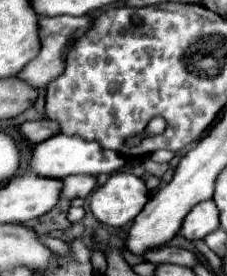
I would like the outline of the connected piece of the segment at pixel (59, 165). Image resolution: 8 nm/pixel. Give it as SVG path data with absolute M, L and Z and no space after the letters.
M53 135L47 141L35 145L33 149L33 157L31 157L31 171L35 175L43 175L43 177L53 177L53 179L63 179L67 175L79 175L79 173L87 173L87 175L101 175L101 173L115 173L119 169L123 169L125 165L129 165L129 159L125 159L123 155L117 155L115 151L109 149L101 149L99 143L93 141L85 141L81 137L73 137L73 135Z

